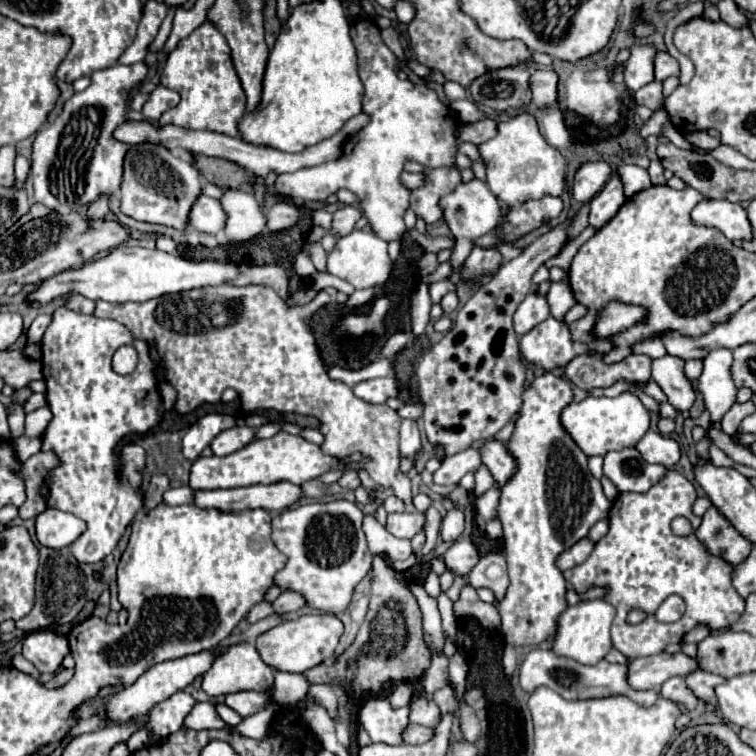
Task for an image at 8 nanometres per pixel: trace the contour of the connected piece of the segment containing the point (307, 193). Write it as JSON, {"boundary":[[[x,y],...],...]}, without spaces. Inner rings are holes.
{"boundary":[[[355,20],[351,24],[351,38],[359,54],[359,76],[365,84],[363,112],[371,116],[369,124],[345,144],[339,160],[301,168],[291,174],[279,174],[275,188],[283,196],[301,198],[305,202],[323,202],[339,188],[347,188],[359,198],[361,210],[377,236],[387,242],[401,240],[407,232],[403,222],[407,206],[399,206],[399,200],[405,198],[405,186],[401,182],[405,160],[423,162],[425,168],[451,168],[459,146],[463,142],[479,146],[493,138],[497,134],[497,122],[481,120],[475,124],[459,124],[455,114],[451,114],[433,90],[413,84],[411,80],[399,80],[395,72],[397,58],[383,44],[373,20]]]}

